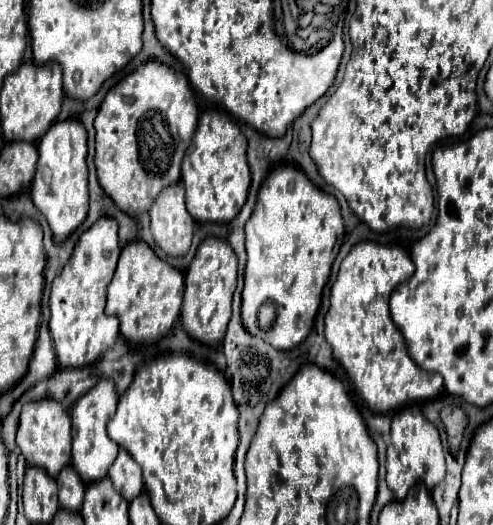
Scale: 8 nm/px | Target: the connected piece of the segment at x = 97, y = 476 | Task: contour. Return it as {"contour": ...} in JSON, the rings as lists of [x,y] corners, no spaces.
{"contour":[[[103,379],[83,397],[79,397],[79,401],[71,411],[71,419],[73,419],[73,459],[71,461],[73,461],[73,469],[79,473],[79,477],[85,483],[95,483],[107,477],[107,471],[117,457],[119,445],[107,435],[107,421],[111,413],[115,413],[117,401],[119,397],[115,391],[115,383],[111,379]]]}

